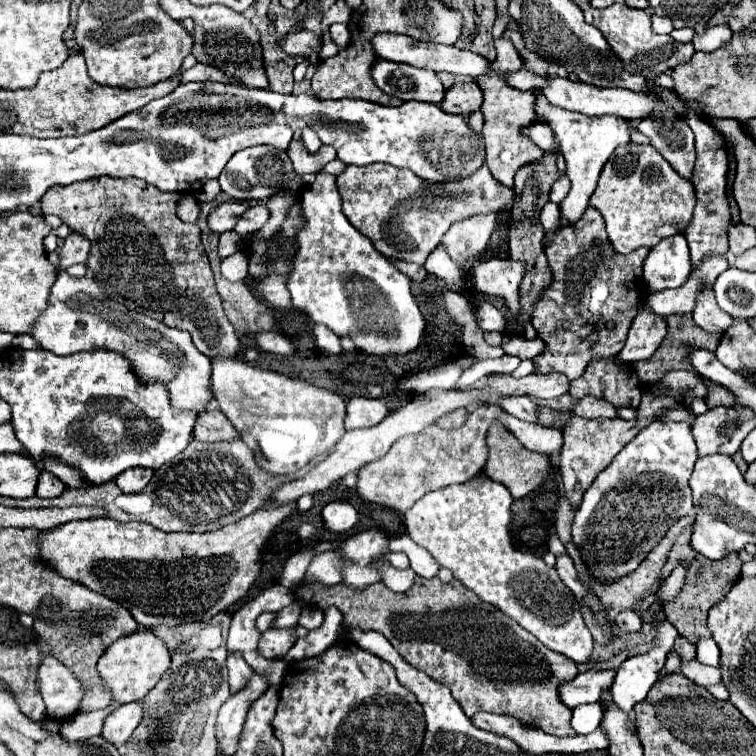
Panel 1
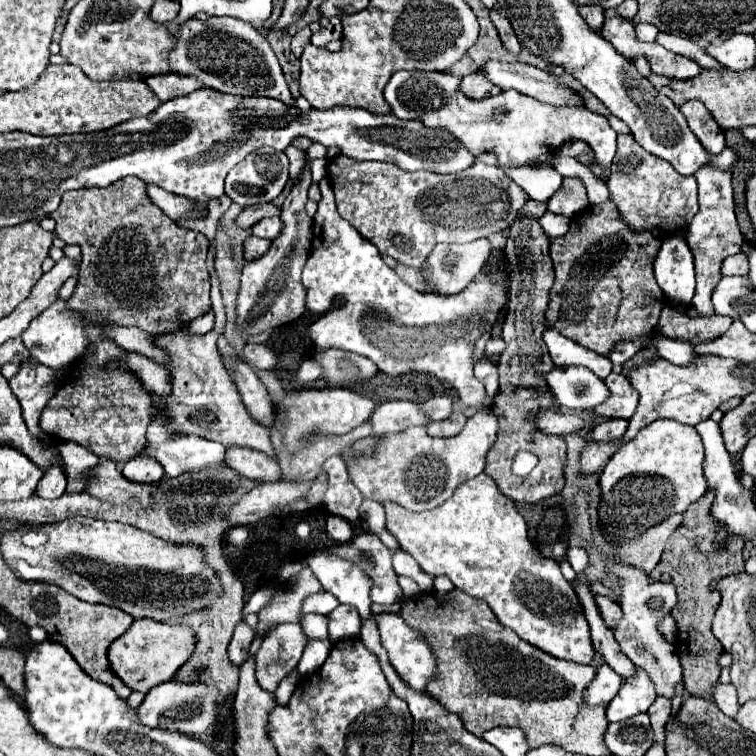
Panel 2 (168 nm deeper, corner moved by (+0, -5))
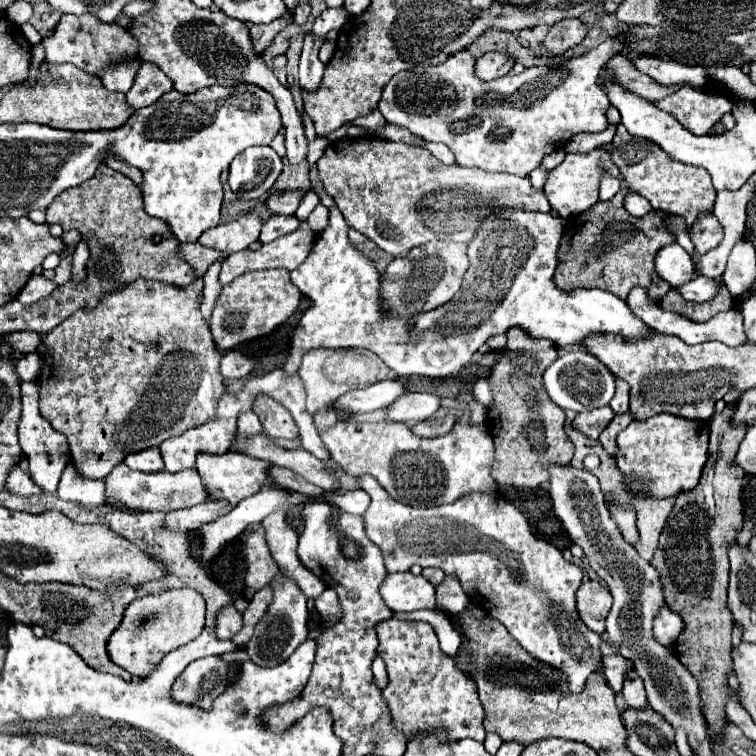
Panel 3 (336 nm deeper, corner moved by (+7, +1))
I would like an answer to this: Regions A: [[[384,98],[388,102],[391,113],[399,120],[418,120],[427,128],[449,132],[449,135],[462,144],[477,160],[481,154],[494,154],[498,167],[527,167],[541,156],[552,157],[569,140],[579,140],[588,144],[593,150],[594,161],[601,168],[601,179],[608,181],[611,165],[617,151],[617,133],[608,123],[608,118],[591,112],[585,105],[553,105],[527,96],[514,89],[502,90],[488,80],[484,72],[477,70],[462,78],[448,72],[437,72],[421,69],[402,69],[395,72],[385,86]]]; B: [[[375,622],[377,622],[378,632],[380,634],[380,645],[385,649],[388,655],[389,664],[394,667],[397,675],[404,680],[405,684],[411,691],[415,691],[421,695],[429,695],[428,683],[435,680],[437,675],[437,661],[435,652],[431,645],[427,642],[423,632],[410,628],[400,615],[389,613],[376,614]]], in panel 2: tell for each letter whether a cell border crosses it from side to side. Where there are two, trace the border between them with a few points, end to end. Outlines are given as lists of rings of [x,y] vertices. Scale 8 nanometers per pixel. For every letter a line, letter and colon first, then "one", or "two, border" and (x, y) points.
A: two, border (461, 81), (461, 90), (466, 95), (476, 98), (497, 94), (502, 91)
B: one

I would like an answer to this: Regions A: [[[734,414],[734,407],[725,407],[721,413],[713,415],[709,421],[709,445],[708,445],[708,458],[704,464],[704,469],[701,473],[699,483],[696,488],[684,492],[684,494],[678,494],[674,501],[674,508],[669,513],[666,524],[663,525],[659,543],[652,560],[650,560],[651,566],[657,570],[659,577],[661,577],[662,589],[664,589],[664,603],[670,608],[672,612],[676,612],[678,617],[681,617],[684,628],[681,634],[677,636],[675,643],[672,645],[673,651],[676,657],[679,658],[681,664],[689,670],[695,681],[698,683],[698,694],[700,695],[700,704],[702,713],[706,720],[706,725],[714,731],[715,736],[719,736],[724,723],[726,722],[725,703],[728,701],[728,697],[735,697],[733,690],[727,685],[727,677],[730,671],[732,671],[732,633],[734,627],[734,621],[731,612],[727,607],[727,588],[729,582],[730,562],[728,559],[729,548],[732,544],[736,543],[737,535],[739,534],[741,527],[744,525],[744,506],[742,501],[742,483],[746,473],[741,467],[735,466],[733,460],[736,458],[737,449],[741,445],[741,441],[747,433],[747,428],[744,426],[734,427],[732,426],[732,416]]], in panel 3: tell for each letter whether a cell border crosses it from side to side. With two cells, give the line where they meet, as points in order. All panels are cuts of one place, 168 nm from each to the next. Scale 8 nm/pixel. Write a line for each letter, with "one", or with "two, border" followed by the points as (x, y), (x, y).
A: one

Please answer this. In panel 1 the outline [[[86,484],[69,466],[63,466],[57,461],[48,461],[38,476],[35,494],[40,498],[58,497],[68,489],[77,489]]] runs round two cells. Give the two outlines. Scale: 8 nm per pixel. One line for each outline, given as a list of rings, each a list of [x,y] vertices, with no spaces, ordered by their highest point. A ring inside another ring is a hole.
[[[48,461],[44,466],[44,470],[59,477],[68,489],[77,489],[85,486],[86,484],[78,477],[78,473],[74,473],[69,466],[63,466],[57,461]]]
[[[43,470],[38,476],[38,484],[35,494],[40,498],[58,497],[66,490],[66,485],[56,475]]]

